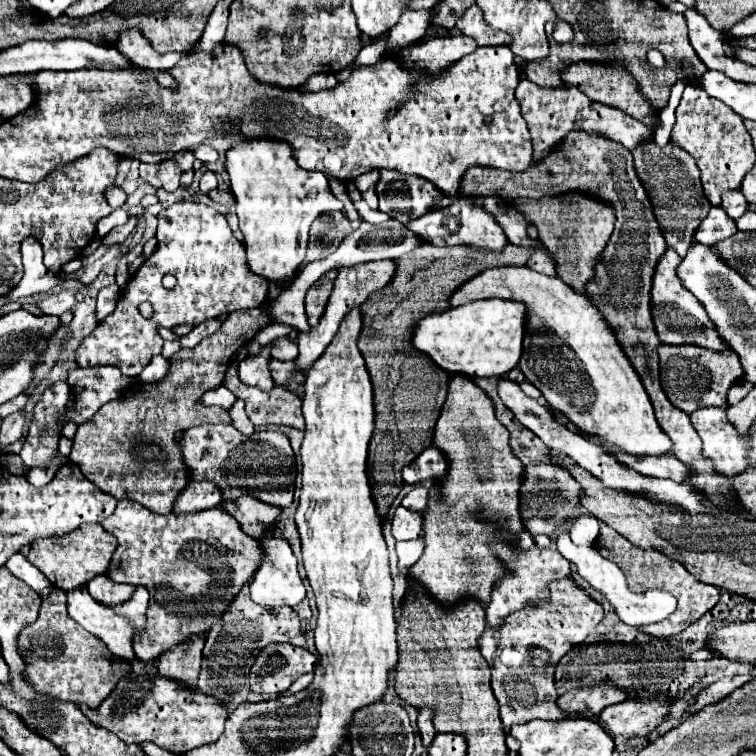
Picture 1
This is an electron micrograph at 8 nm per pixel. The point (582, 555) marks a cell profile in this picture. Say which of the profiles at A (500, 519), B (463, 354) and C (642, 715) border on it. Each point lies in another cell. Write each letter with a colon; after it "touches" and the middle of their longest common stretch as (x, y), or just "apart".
A: apart
B: apart
C: apart

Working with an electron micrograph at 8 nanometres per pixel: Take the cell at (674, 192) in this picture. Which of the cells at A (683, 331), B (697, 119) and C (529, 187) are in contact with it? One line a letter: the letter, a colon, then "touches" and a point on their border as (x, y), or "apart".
A: touches (675, 252)
B: touches (697, 168)
C: touches (649, 198)

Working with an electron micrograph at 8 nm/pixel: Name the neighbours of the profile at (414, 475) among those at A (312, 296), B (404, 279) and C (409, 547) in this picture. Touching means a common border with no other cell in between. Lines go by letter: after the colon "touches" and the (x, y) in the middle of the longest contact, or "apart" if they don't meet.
A: apart
B: touches (410, 462)
C: apart

